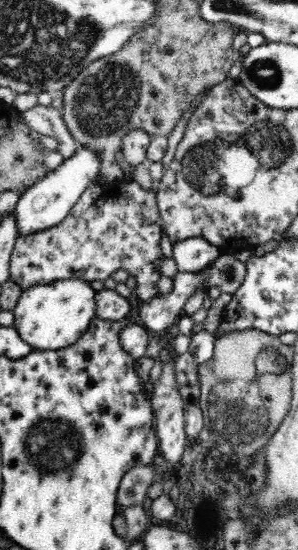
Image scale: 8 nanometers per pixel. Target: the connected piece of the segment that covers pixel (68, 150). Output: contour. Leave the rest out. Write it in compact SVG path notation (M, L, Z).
M37 104L29 110L23 111L21 117L31 130L47 136L56 136L62 142L60 153L67 159L77 154L79 144L71 140L70 133L65 129L62 112Z

